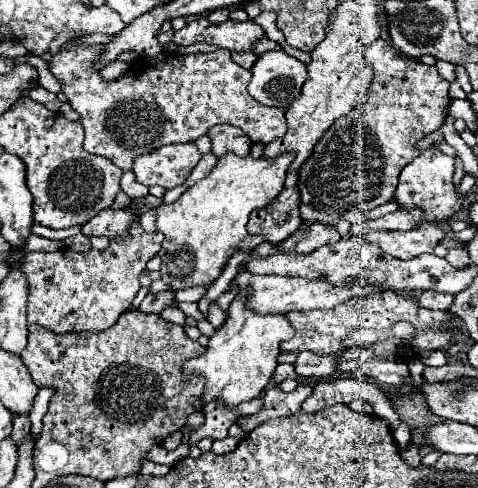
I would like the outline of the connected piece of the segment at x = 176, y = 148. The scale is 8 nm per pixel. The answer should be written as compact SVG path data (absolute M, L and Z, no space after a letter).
M195 143L167 145L137 157L133 173L143 185L161 185L165 189L171 189L189 177L199 159L201 153Z

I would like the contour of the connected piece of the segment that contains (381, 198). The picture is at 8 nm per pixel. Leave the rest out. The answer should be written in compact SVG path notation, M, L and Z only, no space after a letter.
M377 39L371 47L367 47L367 63L373 67L373 81L365 93L365 101L359 105L359 117L341 117L337 119L321 137L321 141L313 147L313 155L299 169L299 191L301 201L311 205L321 213L343 213L347 207L357 207L361 211L371 211L393 199L397 179L401 169L417 157L415 143L439 129L443 119L447 117L449 105L449 81L445 81L435 65L423 65L419 59L409 59L395 51L389 41Z

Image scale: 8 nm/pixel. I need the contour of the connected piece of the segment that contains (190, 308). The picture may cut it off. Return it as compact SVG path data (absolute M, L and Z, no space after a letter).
M175 300L173 304L179 307L186 316L193 317L197 322L206 319L206 315L199 311L197 302L178 302Z

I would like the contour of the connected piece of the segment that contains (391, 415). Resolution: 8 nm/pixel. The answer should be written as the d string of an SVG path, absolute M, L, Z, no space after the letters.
M357 377L347 379L335 379L335 381L323 381L313 389L313 395L303 401L303 411L309 415L315 415L323 411L325 407L331 407L335 403L351 403L355 399L363 399L373 405L375 415L385 419L391 429L399 425L399 417L393 411L387 397L381 393L381 389L373 383L367 383Z

